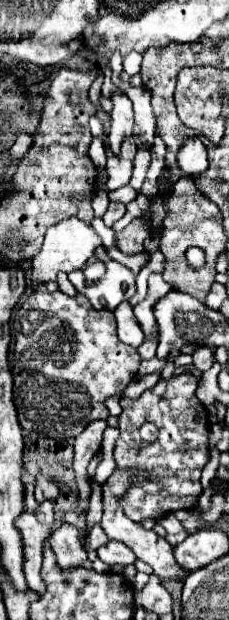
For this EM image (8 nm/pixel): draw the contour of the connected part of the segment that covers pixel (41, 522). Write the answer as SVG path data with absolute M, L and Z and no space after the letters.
M43 502L35 510L35 514L23 512L17 520L17 526L23 536L23 552L25 552L23 572L27 578L27 586L37 594L45 592L45 584L39 572L41 572L41 562L43 562L43 546L45 546L45 540L53 532L53 524L55 524L55 514L53 514L51 502Z

